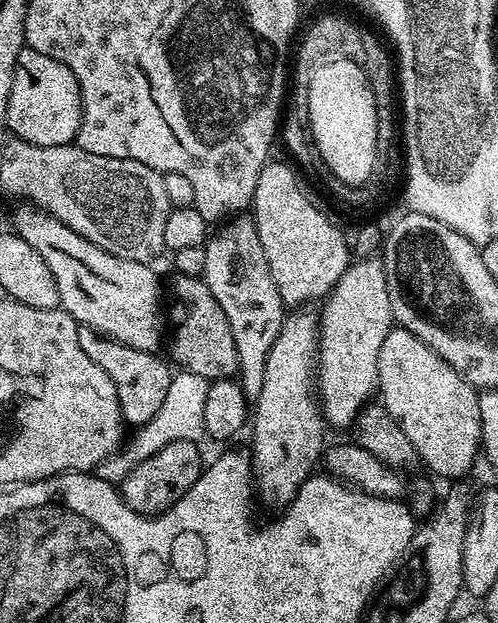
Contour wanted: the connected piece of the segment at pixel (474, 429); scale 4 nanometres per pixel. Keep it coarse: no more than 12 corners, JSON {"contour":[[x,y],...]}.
{"contour":[[408,328],[378,394],[440,478],[481,453],[480,394]]}

